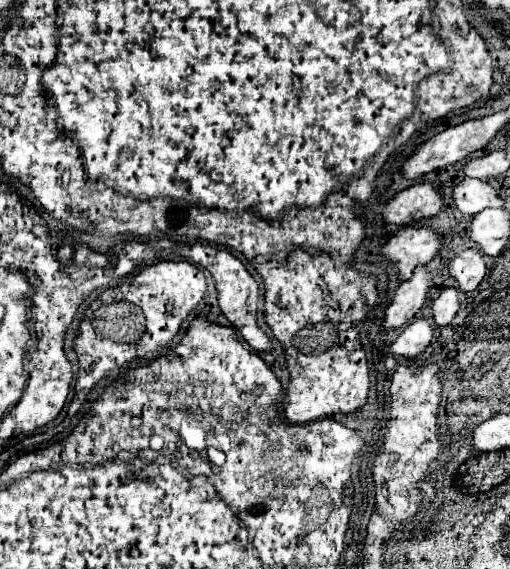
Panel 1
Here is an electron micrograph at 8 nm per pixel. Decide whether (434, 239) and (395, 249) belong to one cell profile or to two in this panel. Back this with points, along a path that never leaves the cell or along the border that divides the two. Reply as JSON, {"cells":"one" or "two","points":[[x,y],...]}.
{"cells":"one","points":[[427,247],[396,248]]}

